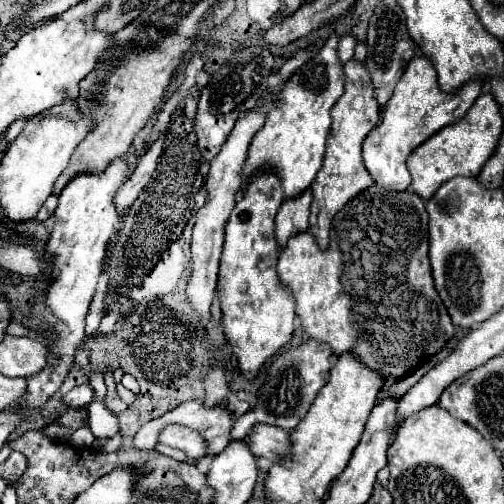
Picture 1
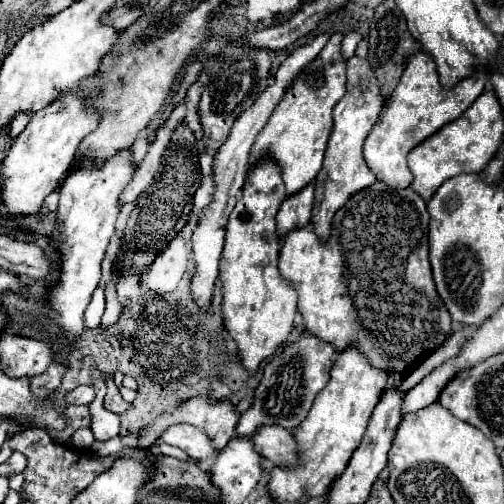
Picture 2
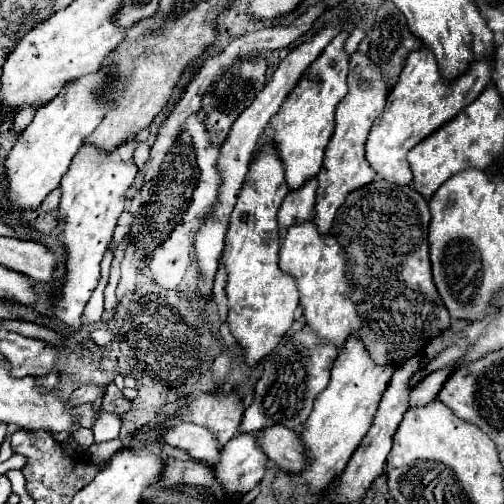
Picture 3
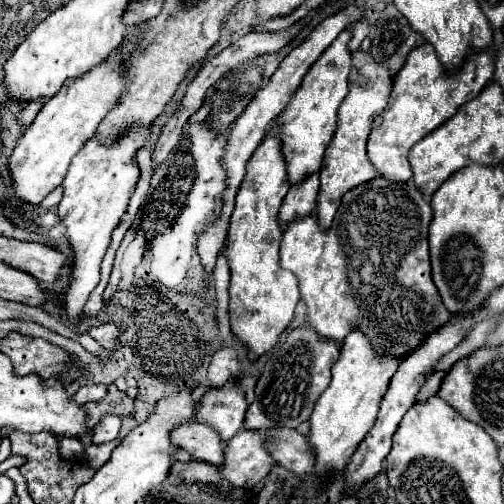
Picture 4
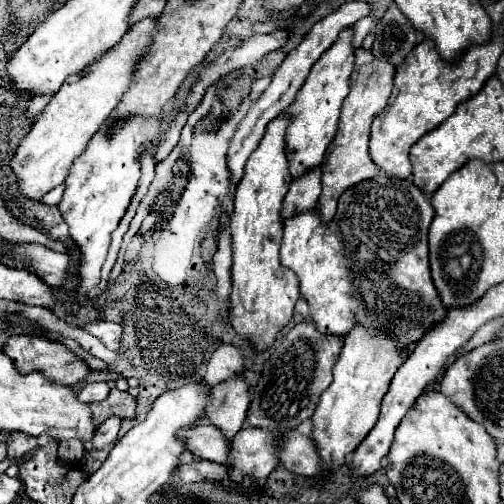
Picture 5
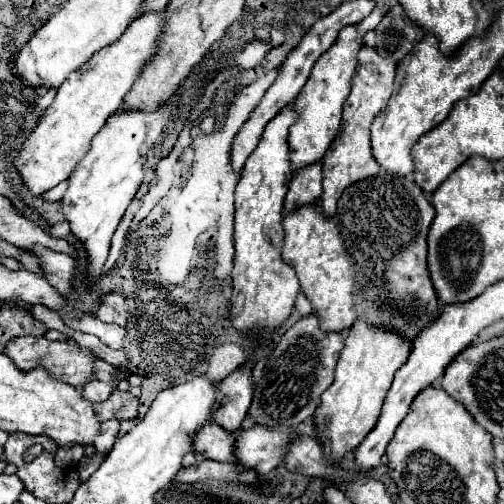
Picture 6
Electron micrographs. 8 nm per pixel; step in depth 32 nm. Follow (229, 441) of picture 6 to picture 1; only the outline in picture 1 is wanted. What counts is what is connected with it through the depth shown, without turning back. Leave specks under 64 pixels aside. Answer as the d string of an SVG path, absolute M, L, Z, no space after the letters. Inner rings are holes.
M180 424L166 426L160 432L158 442L186 452L186 456L190 460L198 460L198 458L208 456L208 442L204 440L204 436L198 430L188 428L188 426L180 426Z

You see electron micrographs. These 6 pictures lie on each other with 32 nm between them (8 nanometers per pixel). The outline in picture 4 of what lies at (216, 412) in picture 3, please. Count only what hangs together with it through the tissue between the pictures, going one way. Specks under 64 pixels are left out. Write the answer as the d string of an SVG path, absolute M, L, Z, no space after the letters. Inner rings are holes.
M238 380L228 382L220 388L210 388L200 404L200 416L196 422L206 422L216 428L224 440L230 440L244 424L248 402Z

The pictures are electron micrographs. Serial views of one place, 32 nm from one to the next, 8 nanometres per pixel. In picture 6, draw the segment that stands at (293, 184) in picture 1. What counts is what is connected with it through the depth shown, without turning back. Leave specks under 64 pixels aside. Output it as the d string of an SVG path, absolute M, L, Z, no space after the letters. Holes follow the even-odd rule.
M346 26L340 30L332 48L328 48L312 68L312 74L306 86L296 96L296 108L300 108L300 120L292 126L288 136L288 144L292 148L292 170L304 164L312 164L312 160L320 160L328 150L330 142L336 138L342 122L342 106L350 96L352 78L356 72L358 52L364 46L358 26Z

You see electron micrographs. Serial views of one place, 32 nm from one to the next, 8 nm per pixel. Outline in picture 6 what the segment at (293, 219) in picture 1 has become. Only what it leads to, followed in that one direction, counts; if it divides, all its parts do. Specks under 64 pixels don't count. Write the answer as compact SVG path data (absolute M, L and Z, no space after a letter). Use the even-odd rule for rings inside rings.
M318 160L292 174L288 194L284 200L284 212L290 212L300 204L310 204L320 194L322 194L322 162Z

